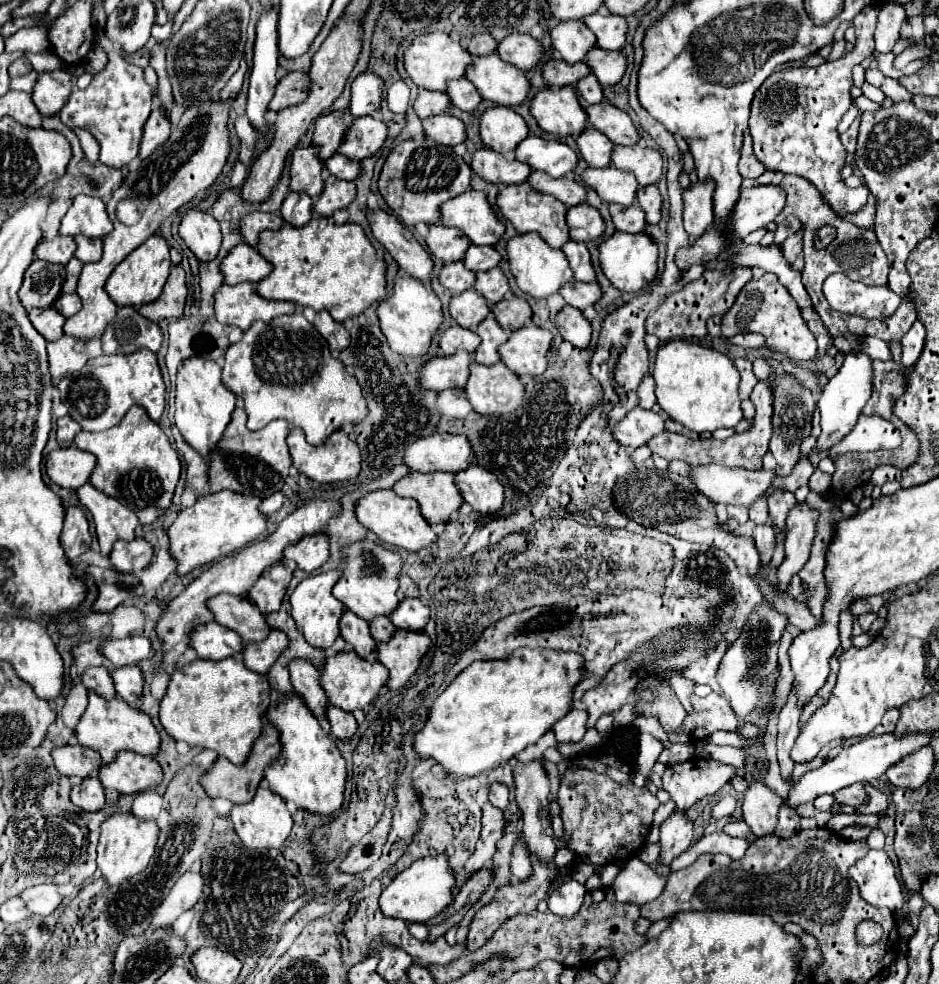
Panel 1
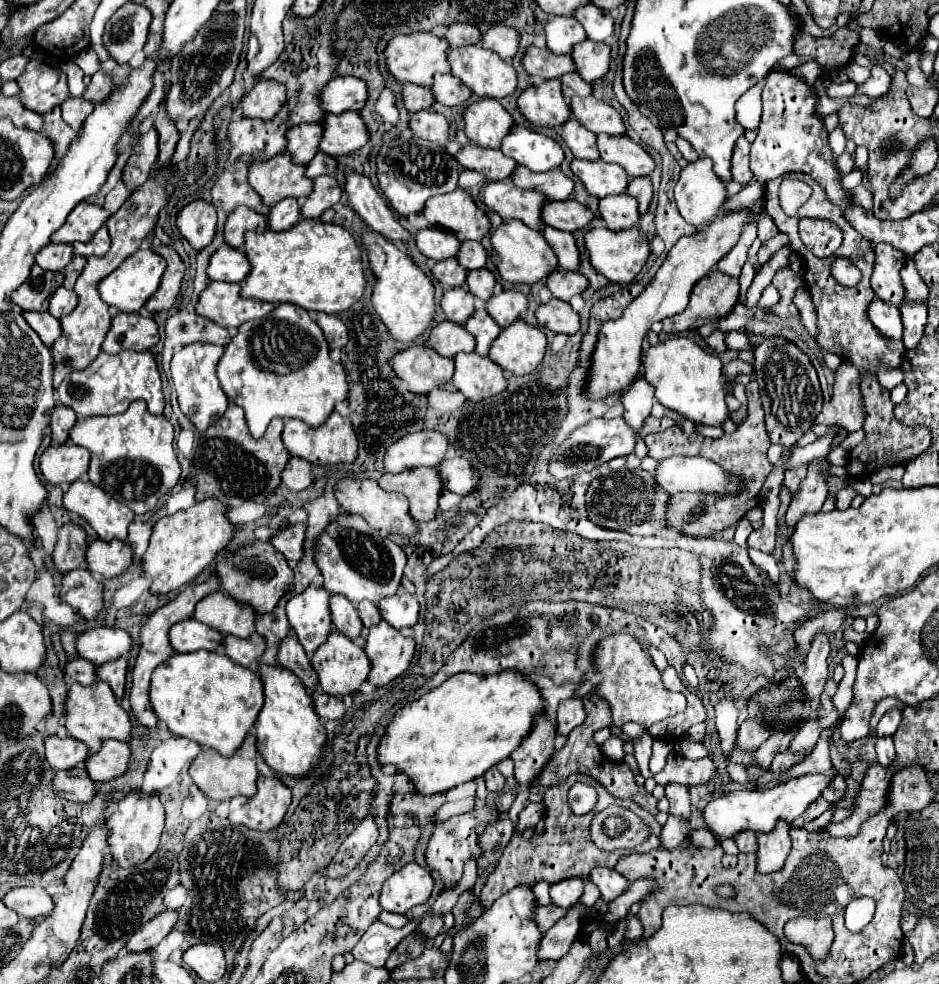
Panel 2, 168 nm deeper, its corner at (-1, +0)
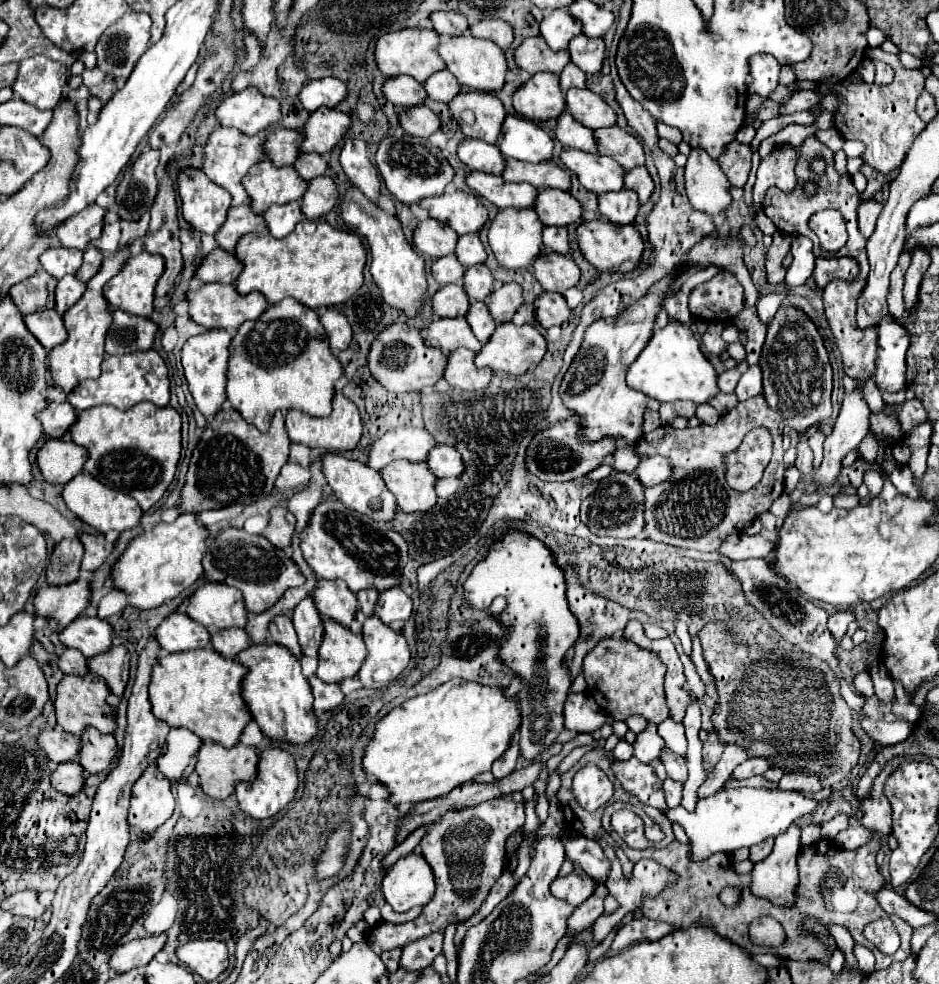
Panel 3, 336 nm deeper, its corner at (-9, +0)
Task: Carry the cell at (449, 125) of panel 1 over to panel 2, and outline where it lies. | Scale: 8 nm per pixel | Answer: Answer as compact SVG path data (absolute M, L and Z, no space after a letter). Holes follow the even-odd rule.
M418 111L410 115L410 131L418 139L448 141L448 121L436 111Z

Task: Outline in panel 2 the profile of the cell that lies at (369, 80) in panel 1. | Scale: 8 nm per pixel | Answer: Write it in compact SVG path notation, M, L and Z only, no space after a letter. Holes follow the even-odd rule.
M334 77L328 81L320 95L320 107L328 113L360 111L368 99L366 83L356 77Z

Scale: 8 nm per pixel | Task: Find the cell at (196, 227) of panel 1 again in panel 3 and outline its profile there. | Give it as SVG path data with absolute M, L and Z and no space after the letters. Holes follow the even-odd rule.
M184 169L178 175L184 219L200 233L216 235L230 209L230 193L214 185L202 171Z

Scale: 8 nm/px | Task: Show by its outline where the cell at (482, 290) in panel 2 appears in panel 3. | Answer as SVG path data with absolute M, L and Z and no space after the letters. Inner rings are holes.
M476 265L470 267L464 275L464 289L470 299L478 301L488 301L490 293L494 291L494 277L486 265Z

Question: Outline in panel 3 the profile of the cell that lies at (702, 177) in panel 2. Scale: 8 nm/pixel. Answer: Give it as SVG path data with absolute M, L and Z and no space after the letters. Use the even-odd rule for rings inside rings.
M692 149L686 163L686 193L696 211L718 215L732 203L730 183L720 165L704 151Z

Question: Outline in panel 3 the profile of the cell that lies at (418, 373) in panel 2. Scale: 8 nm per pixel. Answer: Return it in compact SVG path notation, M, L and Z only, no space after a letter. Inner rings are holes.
M396 323L386 327L372 343L368 365L372 377L378 379L378 383L382 383L388 391L420 391L422 387L432 387L442 379L442 371L446 369L446 355L436 347L426 347L418 329L406 323Z

